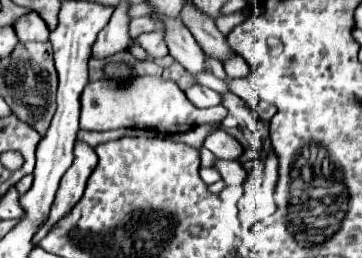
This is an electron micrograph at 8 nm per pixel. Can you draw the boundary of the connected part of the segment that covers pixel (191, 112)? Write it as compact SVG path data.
M135 76L129 78L127 82L117 82L117 80L99 80L93 84L87 84L85 90L81 92L81 118L79 126L83 130L107 131L121 128L151 128L161 134L175 134L175 132L187 132L195 126L201 124L211 124L211 122L223 122L227 116L225 108L213 106L213 108L197 108L185 100L185 94L179 90L179 86L173 80L165 80L163 76Z

